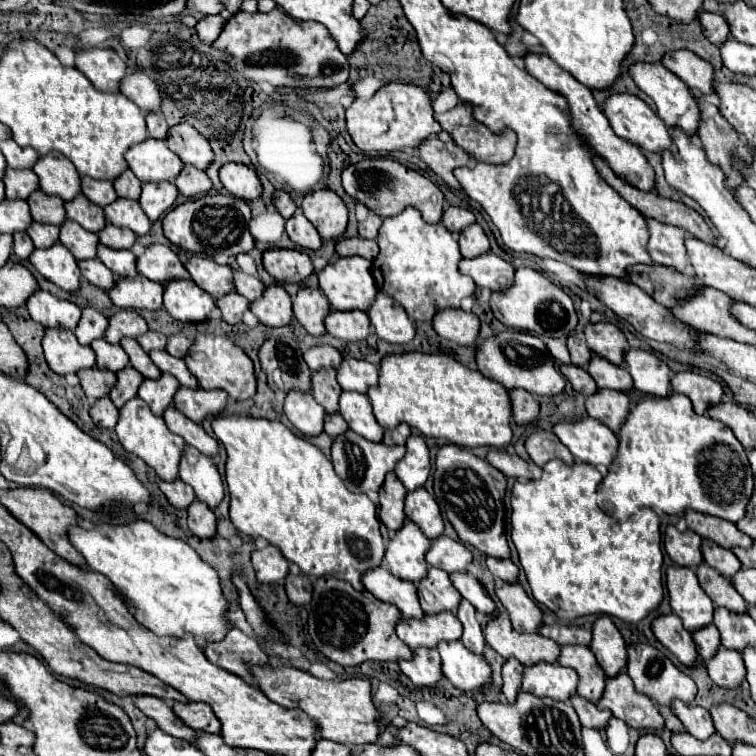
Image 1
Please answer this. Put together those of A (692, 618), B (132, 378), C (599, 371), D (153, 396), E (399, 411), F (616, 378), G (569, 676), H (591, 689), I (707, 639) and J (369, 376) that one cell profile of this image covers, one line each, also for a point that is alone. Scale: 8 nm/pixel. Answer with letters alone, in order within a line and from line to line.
A
B
C F
D
E
G
H
I
J

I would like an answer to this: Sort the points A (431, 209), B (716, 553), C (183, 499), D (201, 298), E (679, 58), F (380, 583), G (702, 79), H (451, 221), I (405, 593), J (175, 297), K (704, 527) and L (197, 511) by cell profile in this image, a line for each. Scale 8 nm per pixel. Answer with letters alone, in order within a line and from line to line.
A
B
C
D J
E G
F I
H
K
L

